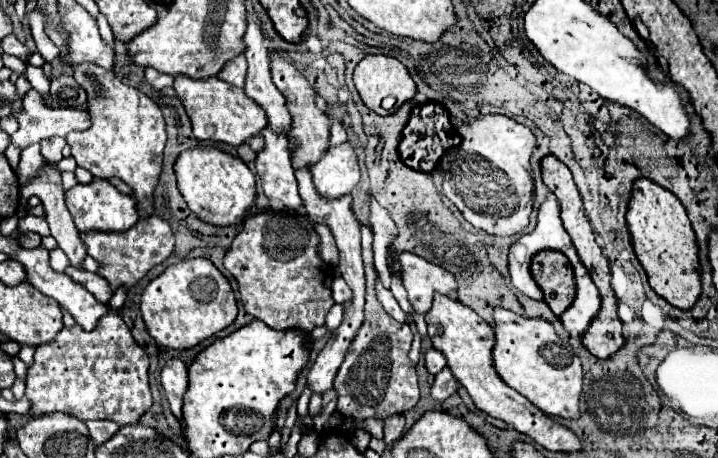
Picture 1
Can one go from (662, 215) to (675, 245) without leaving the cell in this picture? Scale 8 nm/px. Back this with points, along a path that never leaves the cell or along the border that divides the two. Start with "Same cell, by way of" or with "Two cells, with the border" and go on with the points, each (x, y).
Same cell, by way of (665, 231)

